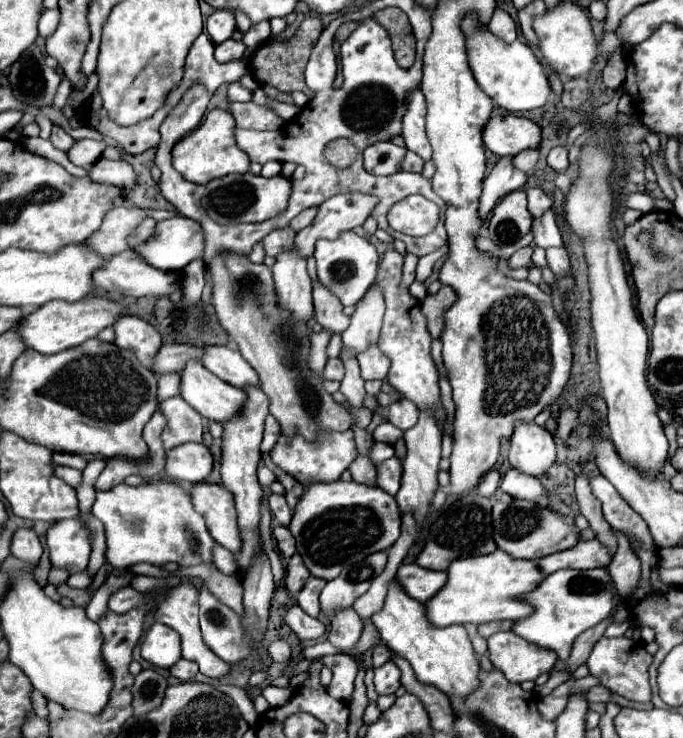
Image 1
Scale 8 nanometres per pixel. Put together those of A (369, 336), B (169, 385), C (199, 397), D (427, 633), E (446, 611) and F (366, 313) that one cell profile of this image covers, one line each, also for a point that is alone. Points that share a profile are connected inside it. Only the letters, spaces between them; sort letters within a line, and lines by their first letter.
A F
B
C
D
E

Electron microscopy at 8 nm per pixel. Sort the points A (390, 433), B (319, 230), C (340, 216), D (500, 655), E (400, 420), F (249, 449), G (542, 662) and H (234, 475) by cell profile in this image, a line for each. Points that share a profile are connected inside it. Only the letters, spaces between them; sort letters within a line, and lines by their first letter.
A
B C
D G
E
F H

